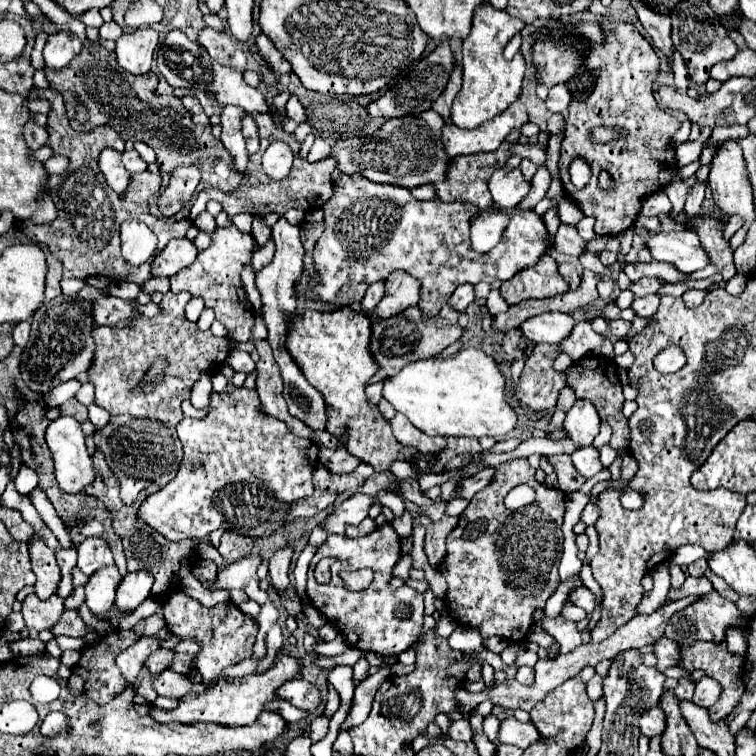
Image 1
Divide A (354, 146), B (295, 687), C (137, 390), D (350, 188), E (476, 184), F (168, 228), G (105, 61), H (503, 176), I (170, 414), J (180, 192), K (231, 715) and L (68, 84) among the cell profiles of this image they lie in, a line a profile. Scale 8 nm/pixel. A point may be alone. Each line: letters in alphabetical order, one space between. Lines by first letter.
A
B
C I
D
E
F
G L
H
J
K

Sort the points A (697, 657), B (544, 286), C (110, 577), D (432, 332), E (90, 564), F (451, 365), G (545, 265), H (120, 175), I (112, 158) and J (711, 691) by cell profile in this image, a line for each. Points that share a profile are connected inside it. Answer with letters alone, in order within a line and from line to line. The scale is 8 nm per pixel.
A
B G
C
D
E
F
H I
J

